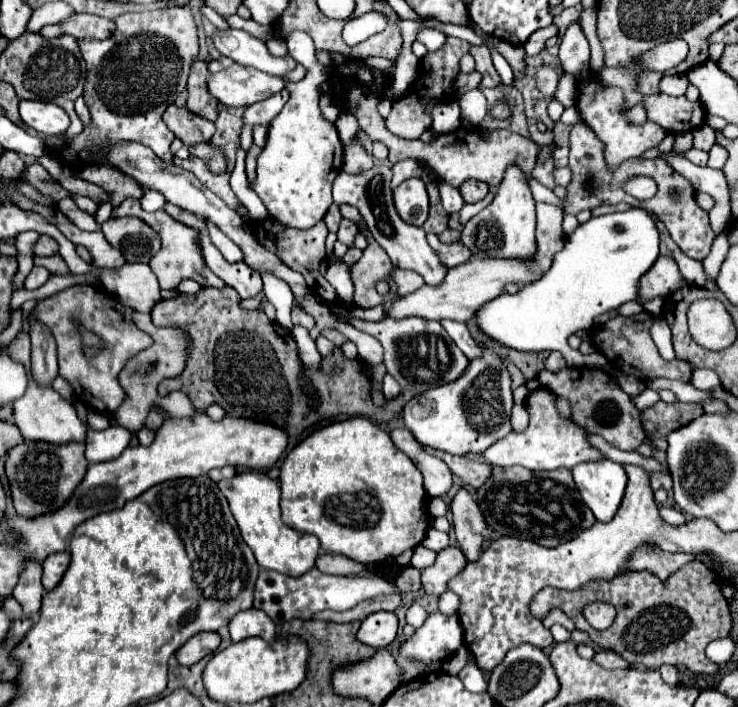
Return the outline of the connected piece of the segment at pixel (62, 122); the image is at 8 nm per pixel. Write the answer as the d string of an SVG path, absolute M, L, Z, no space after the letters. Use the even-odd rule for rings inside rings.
M21 100L19 114L27 126L31 126L37 132L47 134L47 136L65 134L65 130L69 128L69 116L57 104Z

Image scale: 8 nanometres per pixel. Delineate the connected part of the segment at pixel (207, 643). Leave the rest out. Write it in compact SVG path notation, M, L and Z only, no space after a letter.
M199 632L195 636L191 636L191 640L187 640L177 652L175 658L181 666L191 666L197 664L203 656L213 654L219 646L221 638L217 632Z

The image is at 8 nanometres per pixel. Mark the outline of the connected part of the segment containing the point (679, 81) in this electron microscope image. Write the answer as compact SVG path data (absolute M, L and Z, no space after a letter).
M675 74L675 76L665 76L661 80L661 92L671 94L671 96L681 96L687 90L687 76L685 74Z

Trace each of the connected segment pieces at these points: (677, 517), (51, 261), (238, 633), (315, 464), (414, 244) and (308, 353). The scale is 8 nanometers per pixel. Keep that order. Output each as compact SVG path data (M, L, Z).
M659 508L659 516L669 526L679 526L679 524L685 522L685 516L679 510L673 510L673 508Z
M55 254L55 256L51 256L51 258L33 256L33 262L35 262L35 266L45 266L45 268L51 270L53 274L59 274L59 276L65 276L65 274L67 274L67 264L65 264L65 260L63 260L59 254Z
M257 608L237 612L229 622L229 632L235 642L241 642L243 638L251 638L251 636L259 636L271 642L277 636L277 628L273 620L263 610Z
M349 418L343 422L335 422L327 428L315 430L313 434L309 434L303 442L299 442L283 460L281 464L281 512L283 512L283 522L287 526L291 526L293 530L299 532L307 532L307 534L315 534L321 542L323 552L337 552L337 554L345 554L347 558L361 562L365 566L375 566L383 560L387 560L389 556L399 556L405 550L415 548L417 544L421 544L421 540L425 538L425 532L429 528L429 512L427 512L427 504L429 504L429 496L423 488L423 476L419 472L419 468L411 462L409 456L405 456L399 448L395 448L395 444L391 442L389 434L385 430L381 430L377 424L373 424L367 418Z
M377 162L371 170L365 170L355 176L351 176L347 172L339 172L339 176L335 178L335 184L333 184L333 200L337 206L351 204L361 212L373 238L387 252L387 256L391 258L391 262L397 268L413 270L413 272L421 274L427 284L439 284L443 280L443 276L447 274L447 268L439 262L437 254L427 244L425 230L419 226L411 226L399 218L395 204L393 204L391 168L387 168L385 164L383 166L379 166L379 164L383 164L383 162Z
M295 326L293 328L293 336L297 340L297 346L299 346L299 358L303 360L303 364L321 364L321 356L317 352L317 346L313 342L313 338L309 336L309 330L303 328L303 326Z

